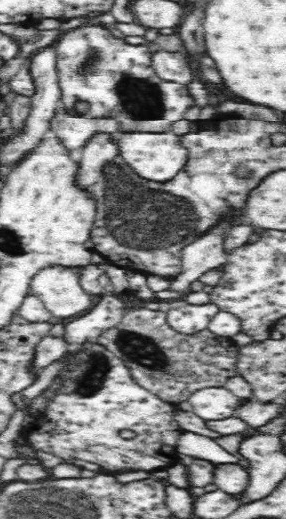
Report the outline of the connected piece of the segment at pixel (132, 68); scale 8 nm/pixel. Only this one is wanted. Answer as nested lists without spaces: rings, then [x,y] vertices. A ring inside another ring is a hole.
[[[85,24],[63,32],[55,43],[56,67],[59,87],[62,89],[60,105],[87,118],[110,117],[119,121],[124,133],[169,132],[174,121],[183,119],[189,107],[195,105],[195,96],[186,85],[163,81],[151,67],[151,45],[131,45],[125,39],[113,36],[111,27],[103,24]]]

